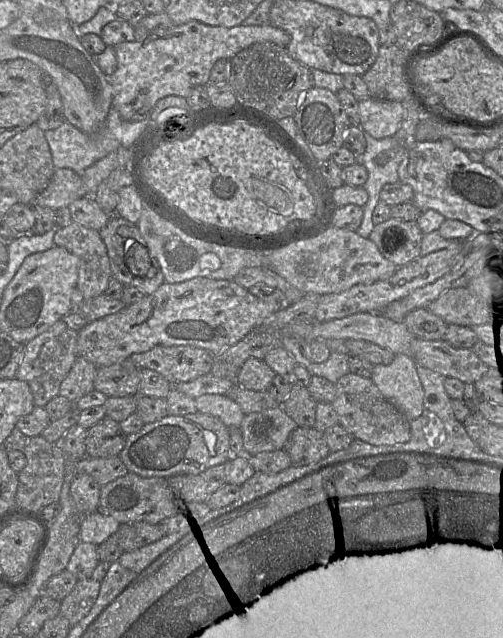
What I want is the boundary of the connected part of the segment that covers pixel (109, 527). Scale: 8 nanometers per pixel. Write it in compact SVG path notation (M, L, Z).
M95 511L81 518L79 542L100 545L110 537L114 537L121 523L111 516Z

